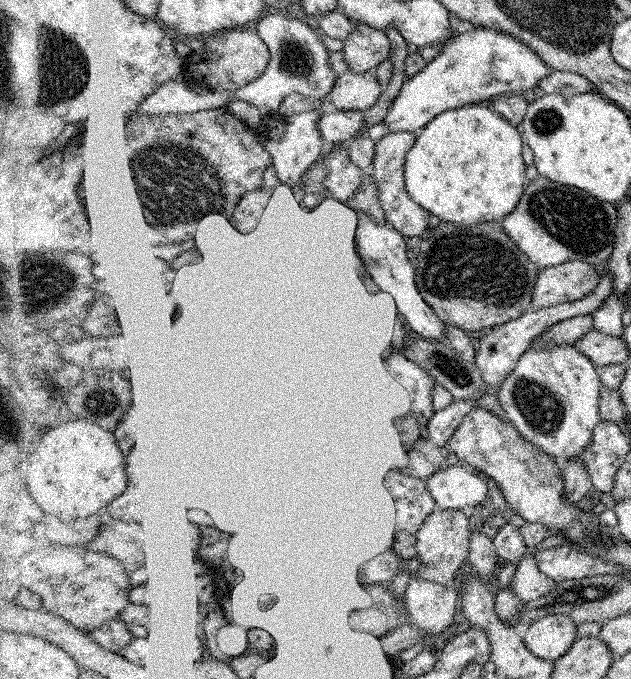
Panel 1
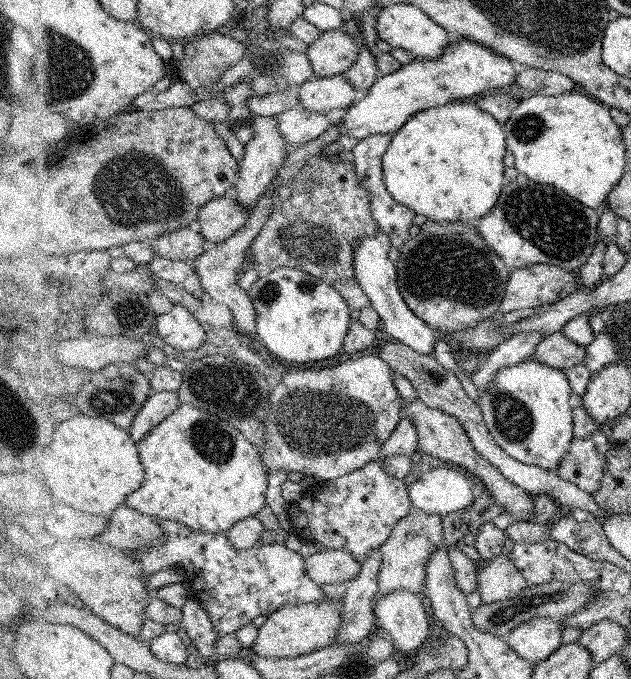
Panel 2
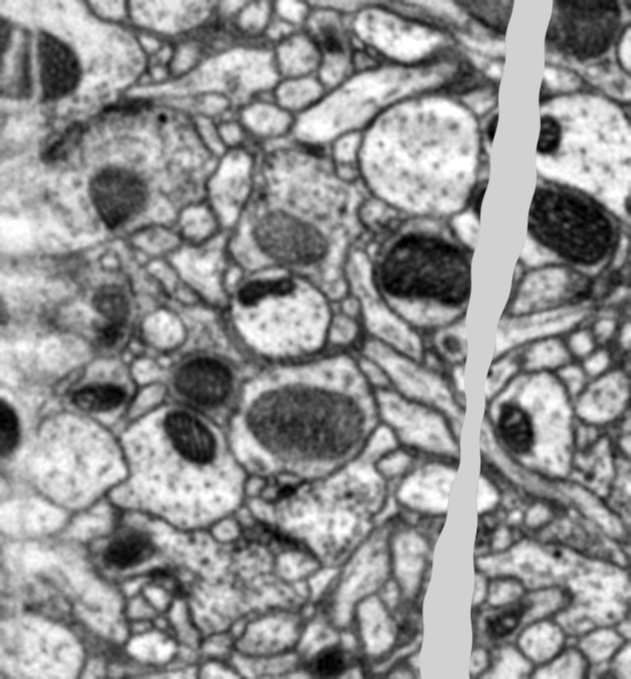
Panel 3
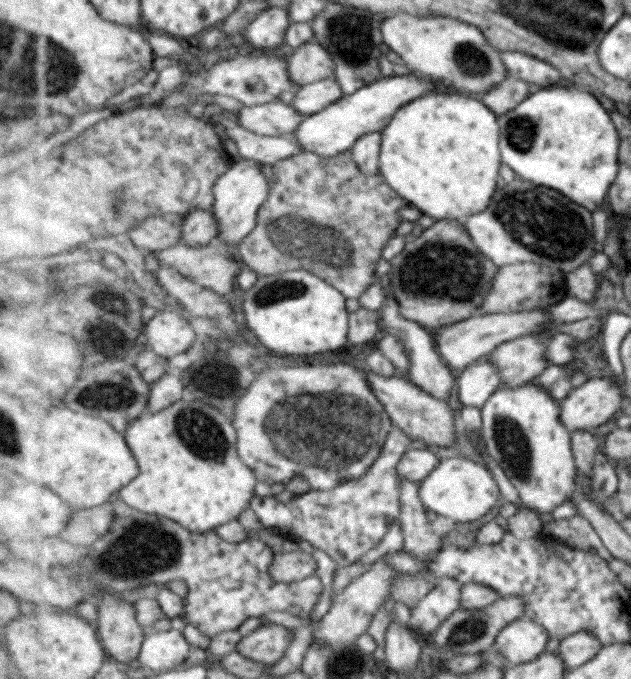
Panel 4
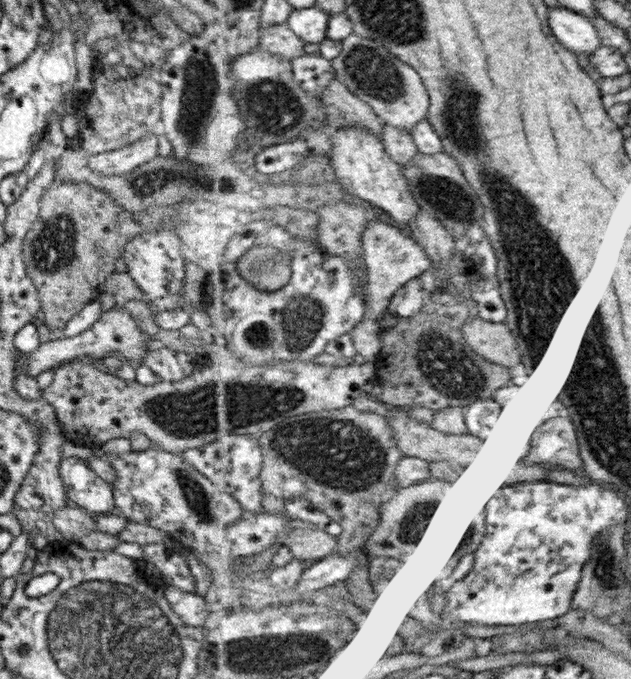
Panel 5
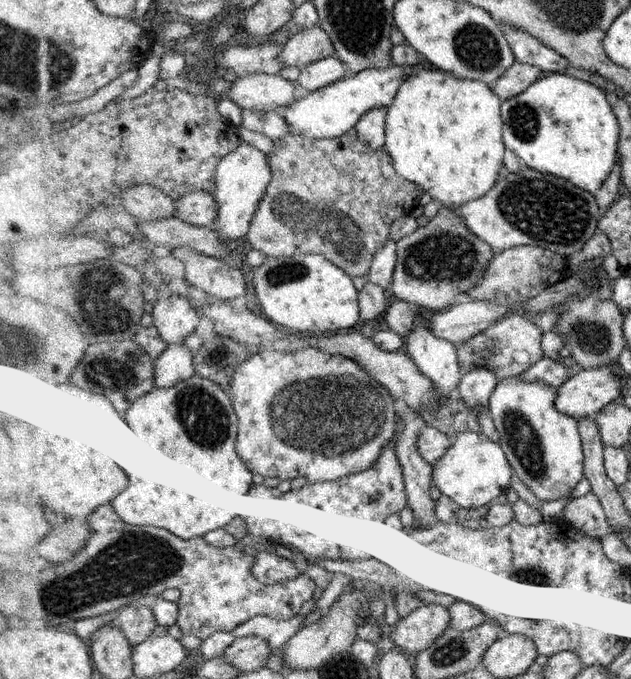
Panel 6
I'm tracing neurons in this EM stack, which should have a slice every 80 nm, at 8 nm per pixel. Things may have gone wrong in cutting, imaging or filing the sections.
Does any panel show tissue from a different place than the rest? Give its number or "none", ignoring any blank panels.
5

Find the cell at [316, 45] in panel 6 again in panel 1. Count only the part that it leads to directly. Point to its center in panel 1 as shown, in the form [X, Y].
[366, 48]

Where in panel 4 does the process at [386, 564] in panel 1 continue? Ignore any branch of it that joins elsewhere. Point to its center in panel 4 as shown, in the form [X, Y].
[291, 568]

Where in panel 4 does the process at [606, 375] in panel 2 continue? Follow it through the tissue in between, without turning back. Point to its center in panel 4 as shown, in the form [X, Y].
[593, 403]

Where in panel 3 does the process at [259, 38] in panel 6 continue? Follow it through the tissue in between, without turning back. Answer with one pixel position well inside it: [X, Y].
[254, 20]

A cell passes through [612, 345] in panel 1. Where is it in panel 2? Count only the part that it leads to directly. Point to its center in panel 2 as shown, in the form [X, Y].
[556, 351]

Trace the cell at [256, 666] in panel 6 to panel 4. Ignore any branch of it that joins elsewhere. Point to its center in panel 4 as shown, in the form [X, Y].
[268, 645]

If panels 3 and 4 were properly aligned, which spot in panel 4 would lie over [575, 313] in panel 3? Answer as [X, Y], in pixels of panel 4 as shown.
[560, 311]

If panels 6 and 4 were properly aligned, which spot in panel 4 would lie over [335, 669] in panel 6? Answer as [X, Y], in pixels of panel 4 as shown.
[338, 662]

